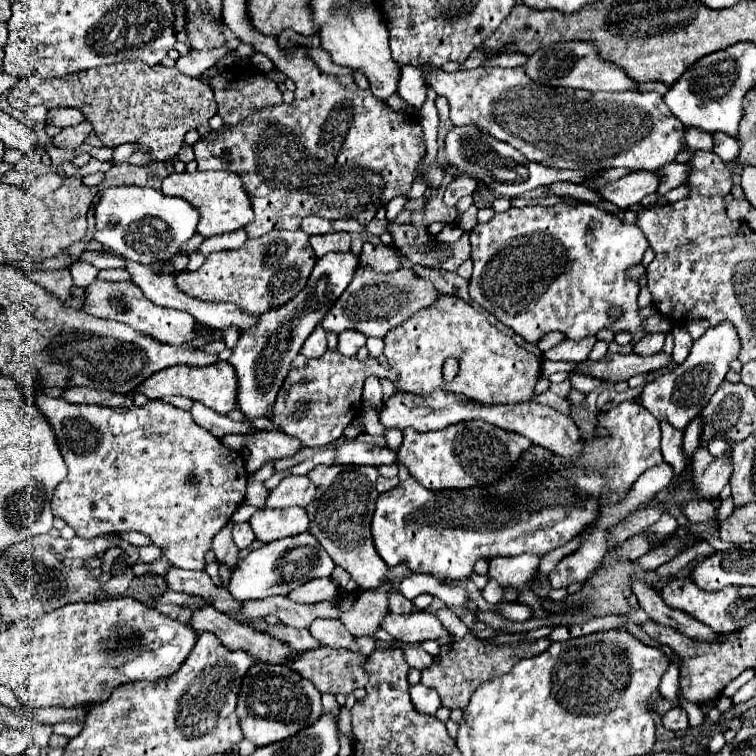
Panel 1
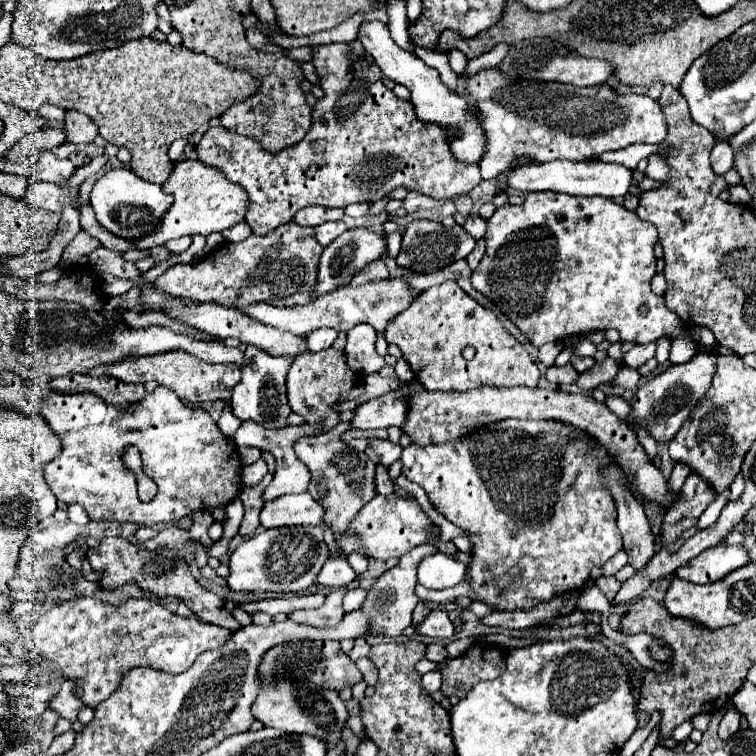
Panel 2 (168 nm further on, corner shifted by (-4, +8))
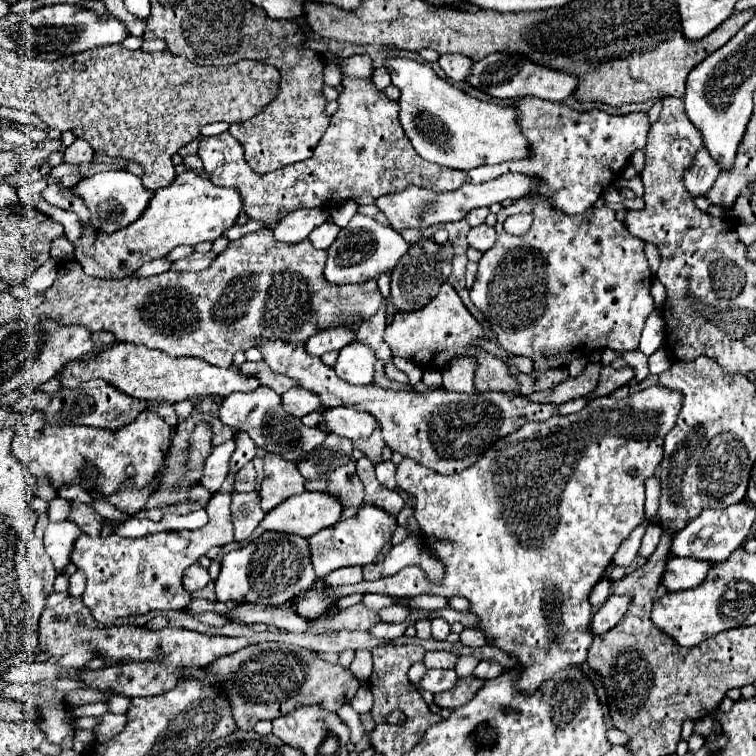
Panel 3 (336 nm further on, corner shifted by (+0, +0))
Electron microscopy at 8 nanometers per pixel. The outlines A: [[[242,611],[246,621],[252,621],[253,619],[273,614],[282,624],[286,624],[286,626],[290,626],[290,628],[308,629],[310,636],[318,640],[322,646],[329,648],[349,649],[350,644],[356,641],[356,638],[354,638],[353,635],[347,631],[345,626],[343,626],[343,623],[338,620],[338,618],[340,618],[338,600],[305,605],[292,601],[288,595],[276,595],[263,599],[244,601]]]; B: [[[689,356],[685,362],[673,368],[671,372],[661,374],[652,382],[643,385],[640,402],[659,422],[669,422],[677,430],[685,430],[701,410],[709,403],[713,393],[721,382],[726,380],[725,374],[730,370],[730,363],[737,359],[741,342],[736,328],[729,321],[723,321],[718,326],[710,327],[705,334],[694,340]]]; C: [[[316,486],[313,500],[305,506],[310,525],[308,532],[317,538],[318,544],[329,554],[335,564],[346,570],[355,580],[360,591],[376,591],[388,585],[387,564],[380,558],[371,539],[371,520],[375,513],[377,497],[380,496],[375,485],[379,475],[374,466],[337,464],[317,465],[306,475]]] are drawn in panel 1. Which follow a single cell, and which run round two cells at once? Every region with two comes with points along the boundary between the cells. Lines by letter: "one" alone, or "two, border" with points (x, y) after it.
A: two, border (337, 619), (316, 617), (307, 626), (308, 628)
B: one
C: one

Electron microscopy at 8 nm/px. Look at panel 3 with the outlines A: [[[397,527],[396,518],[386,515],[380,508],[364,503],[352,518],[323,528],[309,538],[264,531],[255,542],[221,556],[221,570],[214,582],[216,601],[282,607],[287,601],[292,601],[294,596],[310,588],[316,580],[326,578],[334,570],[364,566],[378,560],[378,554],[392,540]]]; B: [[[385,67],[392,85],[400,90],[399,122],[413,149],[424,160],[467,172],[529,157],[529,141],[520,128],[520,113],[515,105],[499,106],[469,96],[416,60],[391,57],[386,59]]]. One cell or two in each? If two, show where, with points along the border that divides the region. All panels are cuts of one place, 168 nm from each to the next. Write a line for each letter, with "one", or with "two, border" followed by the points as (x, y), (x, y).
A: two, border (306, 538), (310, 564), (318, 578)
B: one

